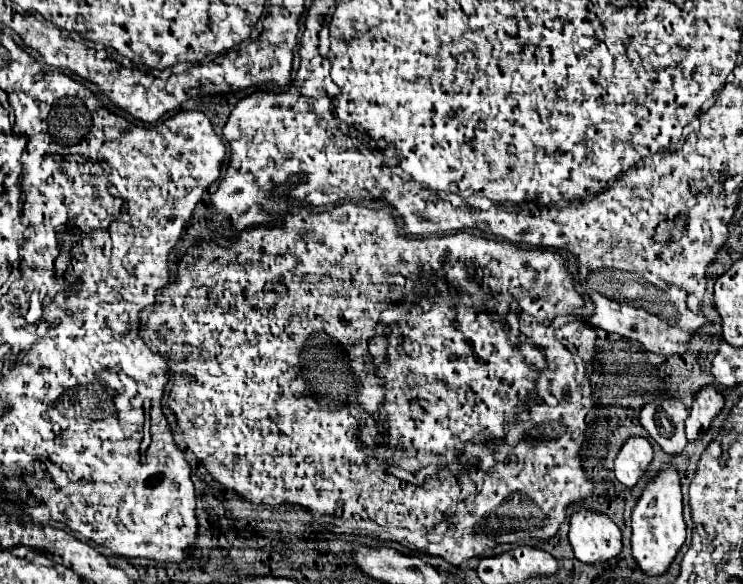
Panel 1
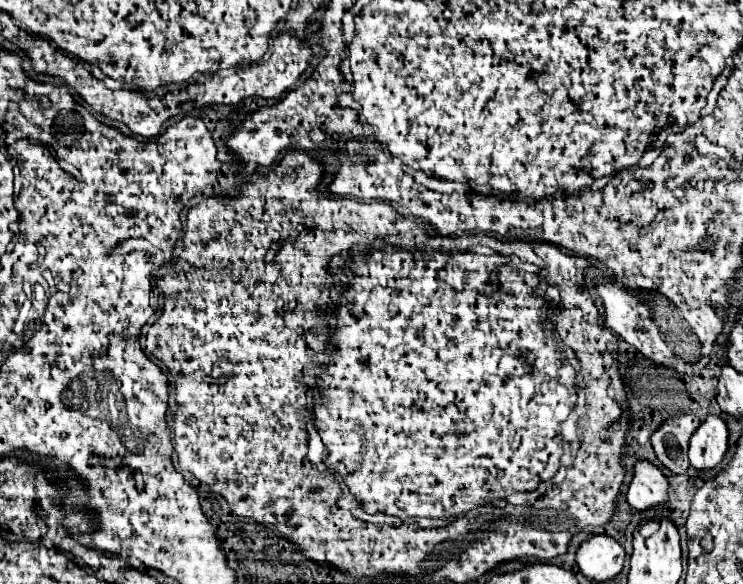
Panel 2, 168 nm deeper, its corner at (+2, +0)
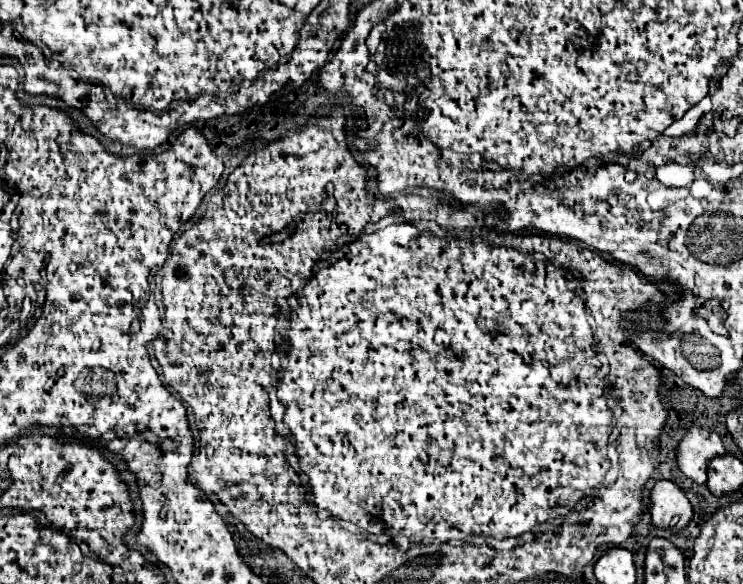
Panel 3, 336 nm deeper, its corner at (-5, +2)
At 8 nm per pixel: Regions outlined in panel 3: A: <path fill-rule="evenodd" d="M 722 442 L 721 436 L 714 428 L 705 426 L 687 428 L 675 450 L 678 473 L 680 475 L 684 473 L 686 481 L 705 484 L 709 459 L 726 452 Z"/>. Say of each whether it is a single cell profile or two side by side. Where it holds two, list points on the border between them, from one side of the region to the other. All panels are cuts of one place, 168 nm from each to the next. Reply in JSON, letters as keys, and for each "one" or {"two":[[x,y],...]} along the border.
{"A":"one"}

